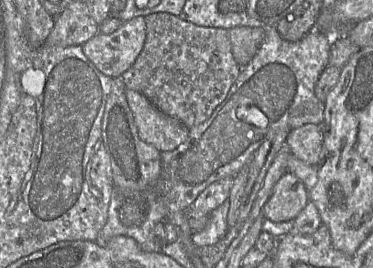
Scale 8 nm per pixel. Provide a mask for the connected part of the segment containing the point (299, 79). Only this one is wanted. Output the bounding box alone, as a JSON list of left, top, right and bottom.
[99,27,332,252]

